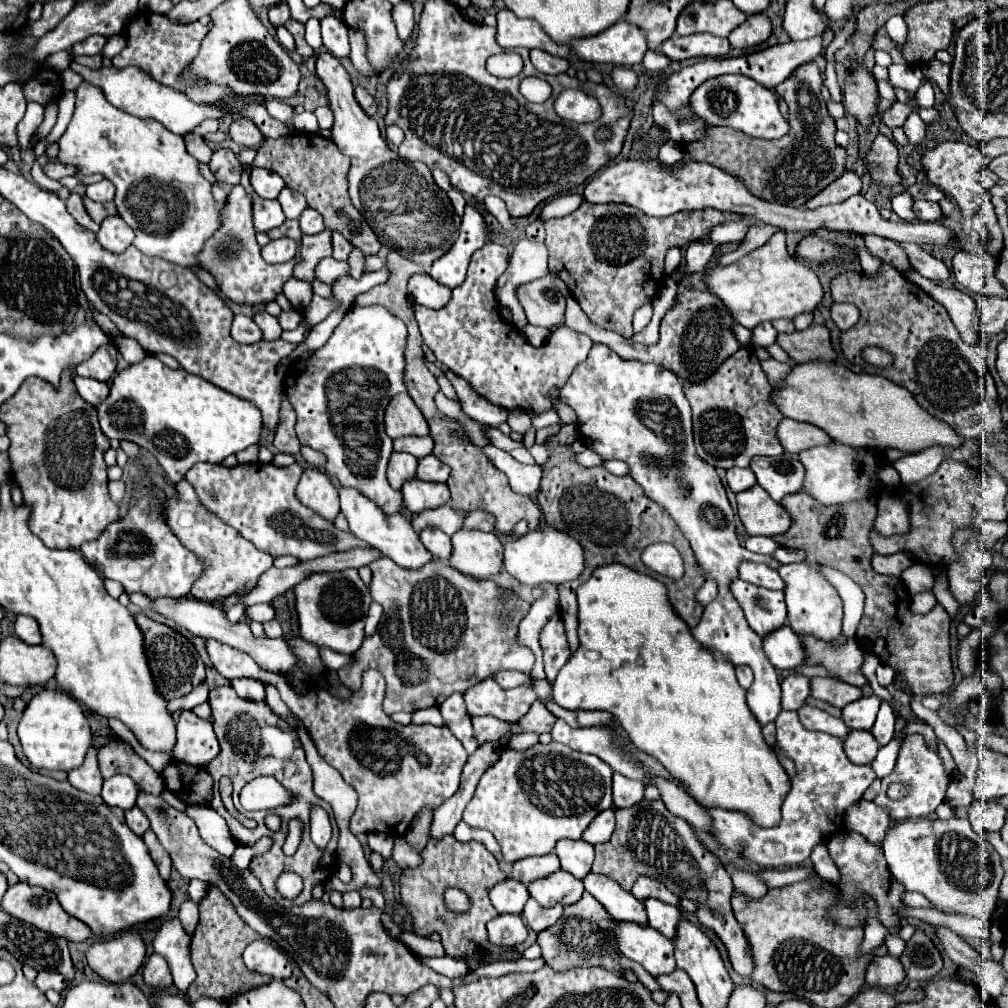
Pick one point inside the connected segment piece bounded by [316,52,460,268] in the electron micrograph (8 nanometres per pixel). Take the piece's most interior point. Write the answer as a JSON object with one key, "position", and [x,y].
{"position":[408,212]}

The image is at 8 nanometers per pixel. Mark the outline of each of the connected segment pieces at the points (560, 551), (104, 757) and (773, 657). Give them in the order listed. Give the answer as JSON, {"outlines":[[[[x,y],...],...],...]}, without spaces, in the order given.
{"outlines":[[[[544,526],[540,530],[526,532],[524,536],[506,542],[504,544],[504,566],[506,566],[506,572],[522,584],[530,584],[530,586],[538,586],[542,582],[564,584],[582,574],[584,548],[576,538],[564,534],[556,528]]],[[[110,736],[110,744],[98,752],[98,764],[104,778],[110,778],[114,774],[126,774],[130,776],[140,790],[150,794],[160,794],[164,790],[164,782],[160,774],[142,760],[130,744],[116,742],[116,736]]],[[[788,624],[764,636],[762,642],[764,642],[764,654],[778,670],[792,670],[800,666],[804,660],[804,648],[800,644],[800,636]]]]}

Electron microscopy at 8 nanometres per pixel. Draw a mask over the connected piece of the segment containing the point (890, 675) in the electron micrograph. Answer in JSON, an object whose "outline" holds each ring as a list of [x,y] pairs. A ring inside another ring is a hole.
{"outline":[[[880,664],[876,670],[876,676],[878,676],[880,686],[888,686],[894,682],[894,670],[888,664]]]}

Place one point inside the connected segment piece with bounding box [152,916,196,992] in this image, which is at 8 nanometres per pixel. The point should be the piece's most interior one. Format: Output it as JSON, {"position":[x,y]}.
{"position":[171,941]}

